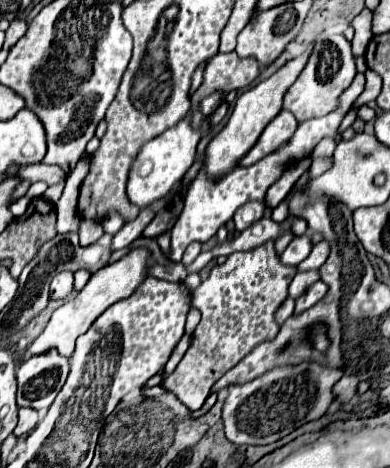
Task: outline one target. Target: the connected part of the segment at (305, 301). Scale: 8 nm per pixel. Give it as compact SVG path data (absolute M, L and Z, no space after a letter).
M322 281L314 283L300 299L296 299L296 313L302 313L302 311L306 311L308 307L316 305L316 303L326 295L326 291L328 291L328 287L326 287Z

